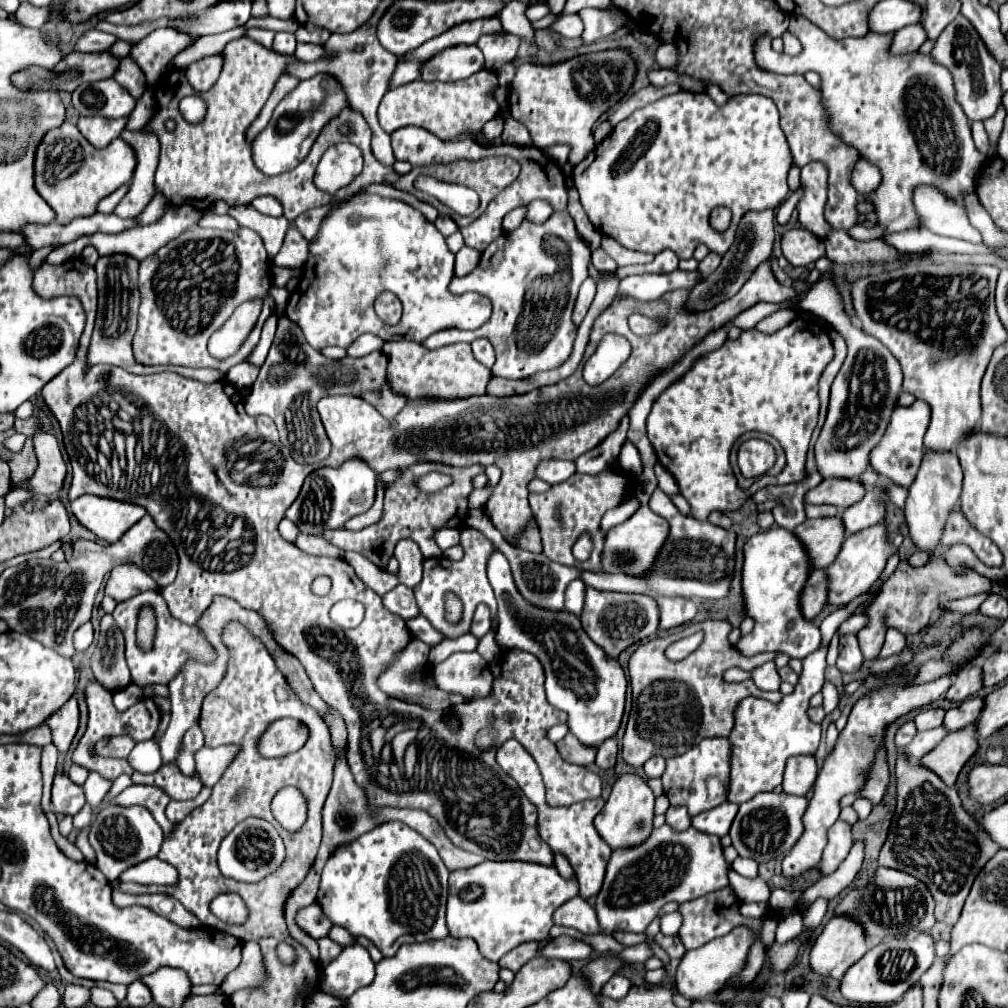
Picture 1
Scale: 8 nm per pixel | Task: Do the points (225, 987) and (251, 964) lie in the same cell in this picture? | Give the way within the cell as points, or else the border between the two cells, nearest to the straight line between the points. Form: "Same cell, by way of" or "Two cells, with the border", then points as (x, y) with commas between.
Same cell, by way of (239, 978)

